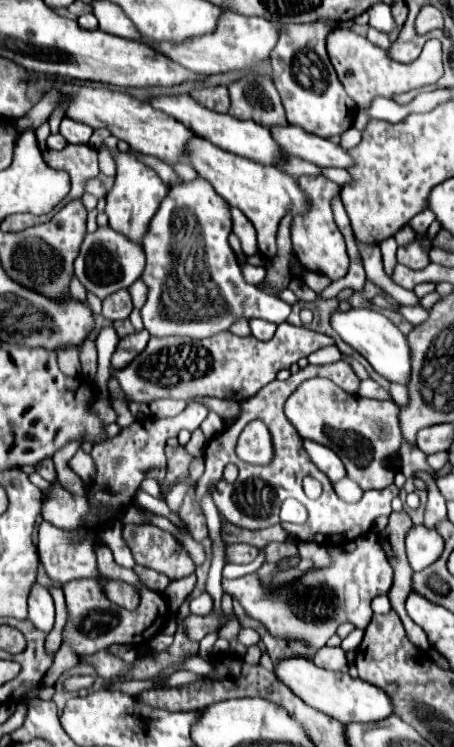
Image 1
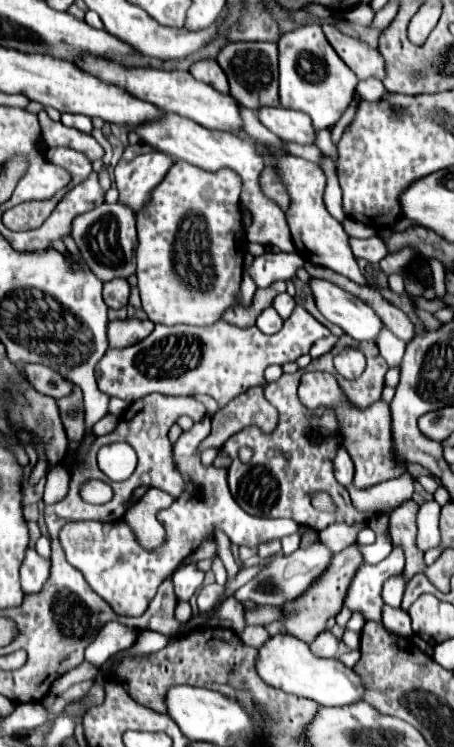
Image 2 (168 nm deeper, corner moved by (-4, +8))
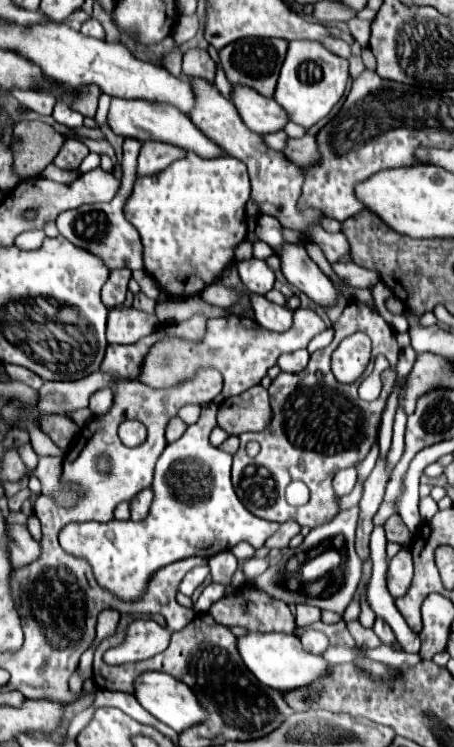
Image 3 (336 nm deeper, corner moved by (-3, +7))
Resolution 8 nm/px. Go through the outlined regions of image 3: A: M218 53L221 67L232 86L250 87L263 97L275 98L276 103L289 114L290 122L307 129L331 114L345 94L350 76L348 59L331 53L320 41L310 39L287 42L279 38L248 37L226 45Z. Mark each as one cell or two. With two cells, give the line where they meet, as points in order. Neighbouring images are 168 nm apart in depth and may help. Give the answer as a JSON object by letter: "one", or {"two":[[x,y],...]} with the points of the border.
{"A":{"two":[[288,42],[285,56],[277,75],[273,97]]}}

